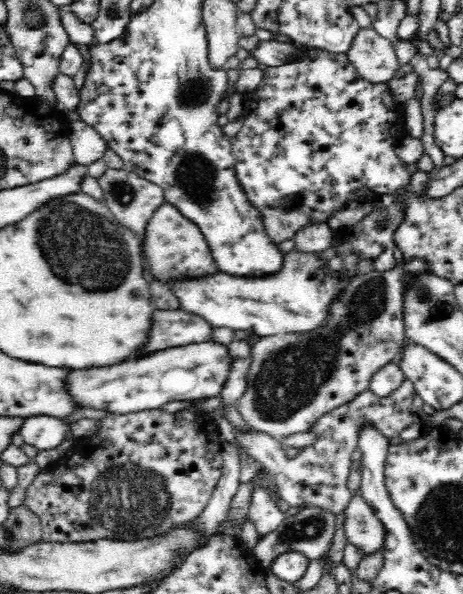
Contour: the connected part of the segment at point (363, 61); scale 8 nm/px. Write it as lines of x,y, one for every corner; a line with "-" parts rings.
373,26
360,27
351,48
344,54
360,77
374,83
386,83
398,69
396,48
381,37

